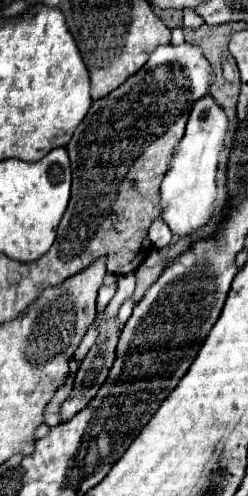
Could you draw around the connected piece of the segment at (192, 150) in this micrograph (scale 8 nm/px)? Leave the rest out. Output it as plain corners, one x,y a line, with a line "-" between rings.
211,96
201,98
191,114
185,128
185,136
173,150
173,158
169,162
169,170
161,184
161,204
163,204
163,220
177,236
187,236
195,232
199,226
207,224
213,212
213,196
217,192
215,172
219,152
223,148
223,140
227,134
227,116
221,106
215,104

